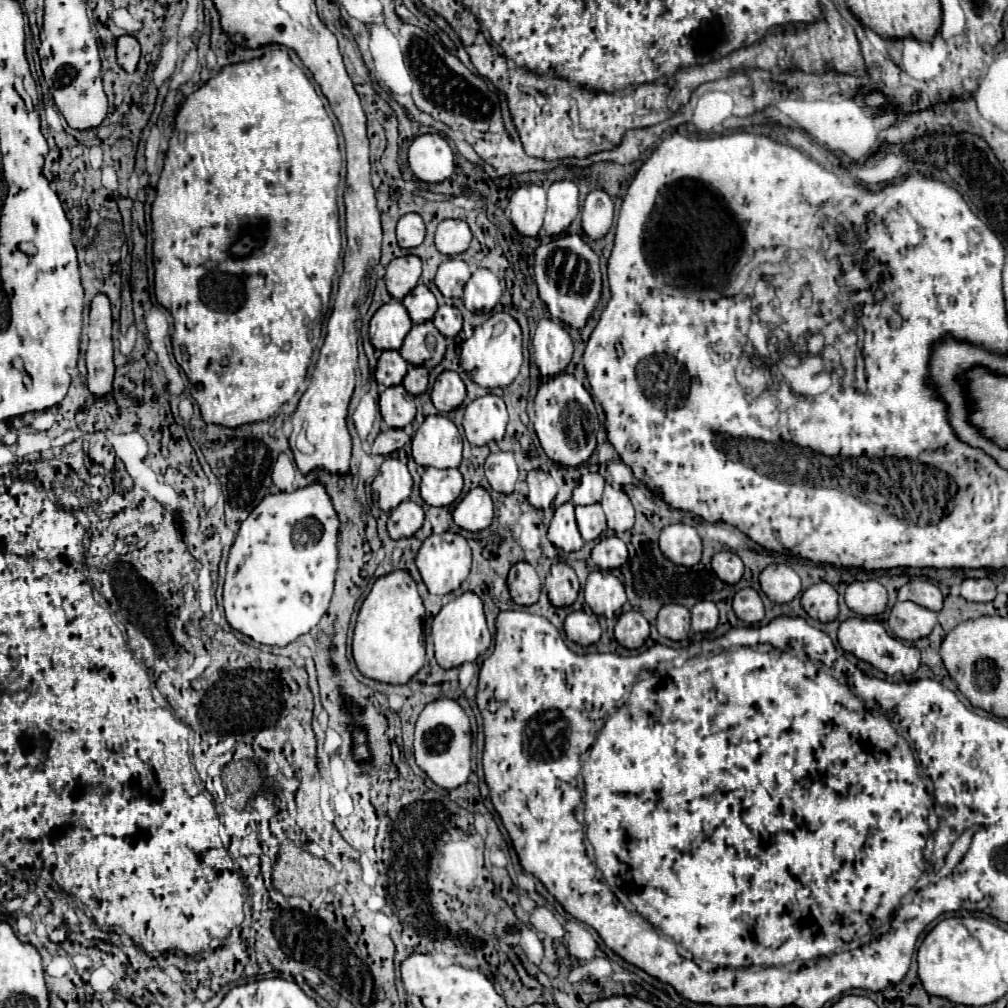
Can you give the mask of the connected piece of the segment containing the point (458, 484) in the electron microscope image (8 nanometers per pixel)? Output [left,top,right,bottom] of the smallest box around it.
[420,468,462,506]

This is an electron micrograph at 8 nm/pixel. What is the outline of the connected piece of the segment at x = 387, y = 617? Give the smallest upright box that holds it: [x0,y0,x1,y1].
[352,570,425,684]

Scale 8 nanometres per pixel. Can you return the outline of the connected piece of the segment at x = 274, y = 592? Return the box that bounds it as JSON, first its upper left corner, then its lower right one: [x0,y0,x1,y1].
[224,484,338,646]

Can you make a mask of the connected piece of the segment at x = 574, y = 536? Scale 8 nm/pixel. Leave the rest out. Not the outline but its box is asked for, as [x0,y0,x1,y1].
[548,500,584,552]

